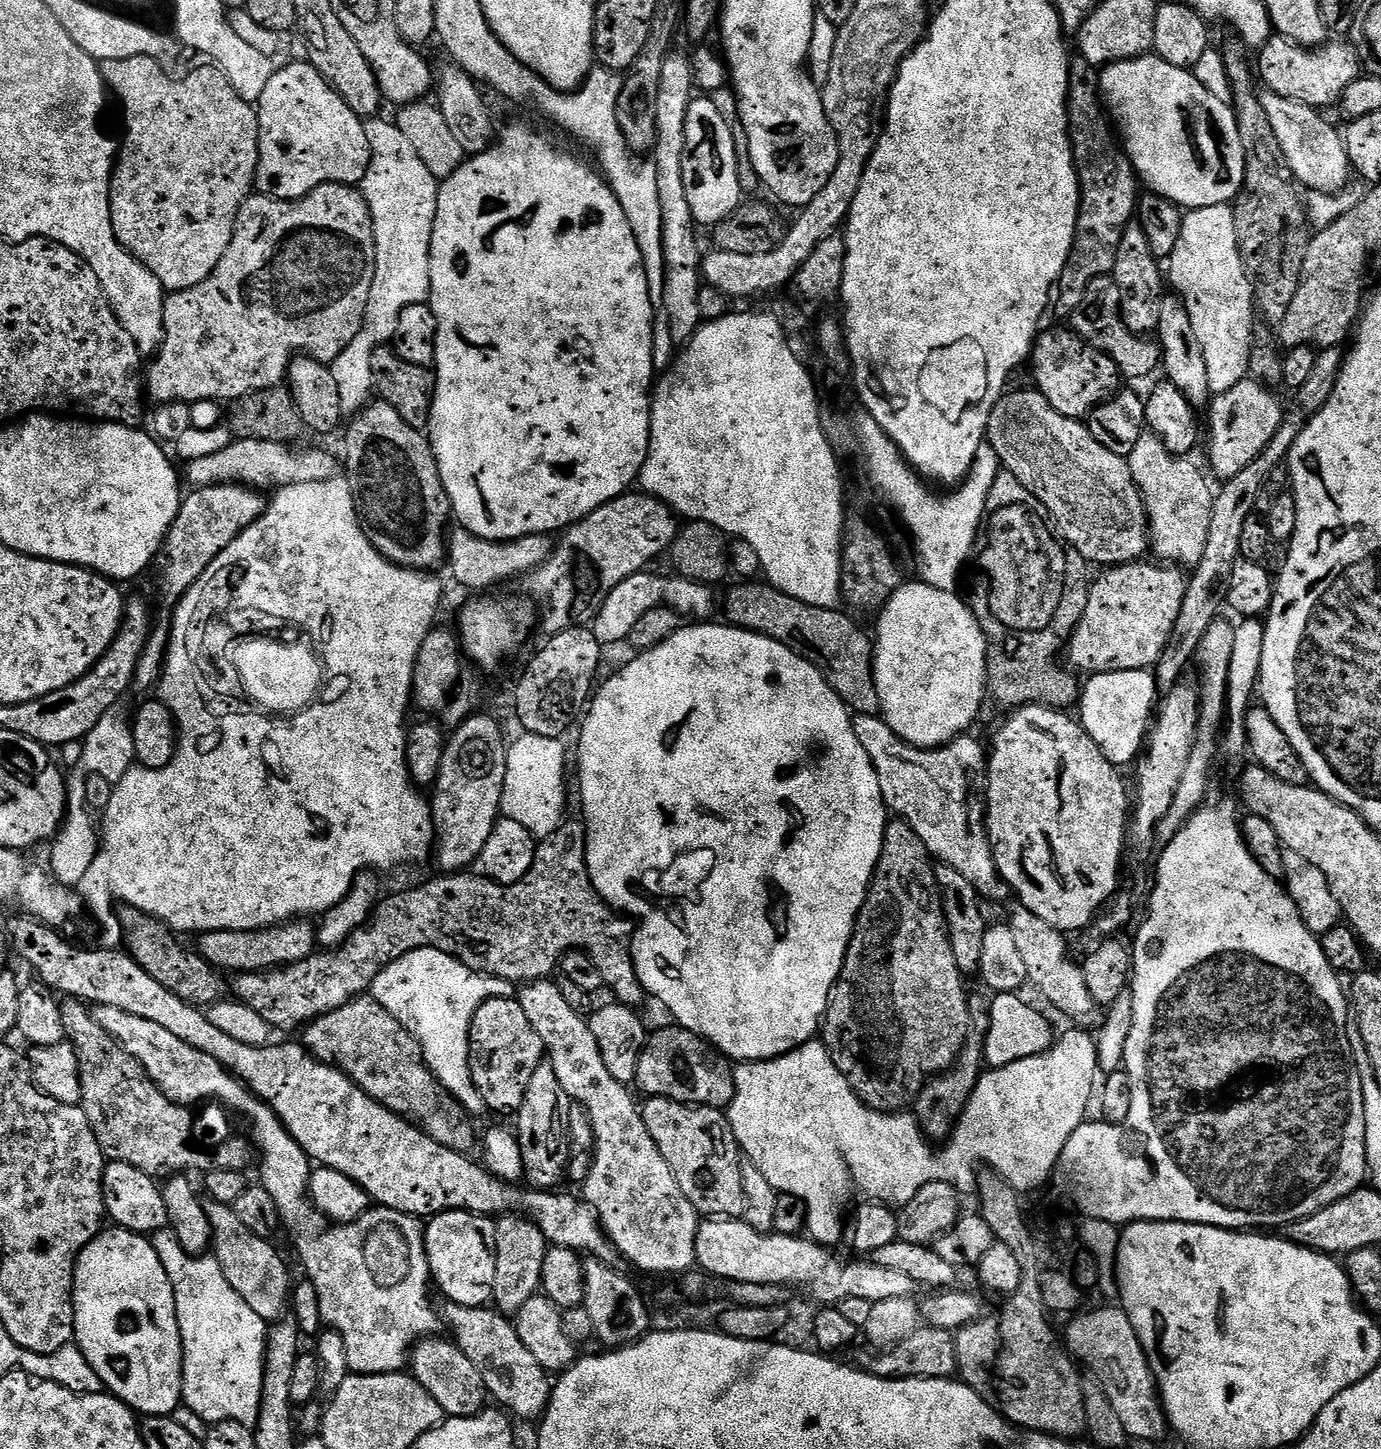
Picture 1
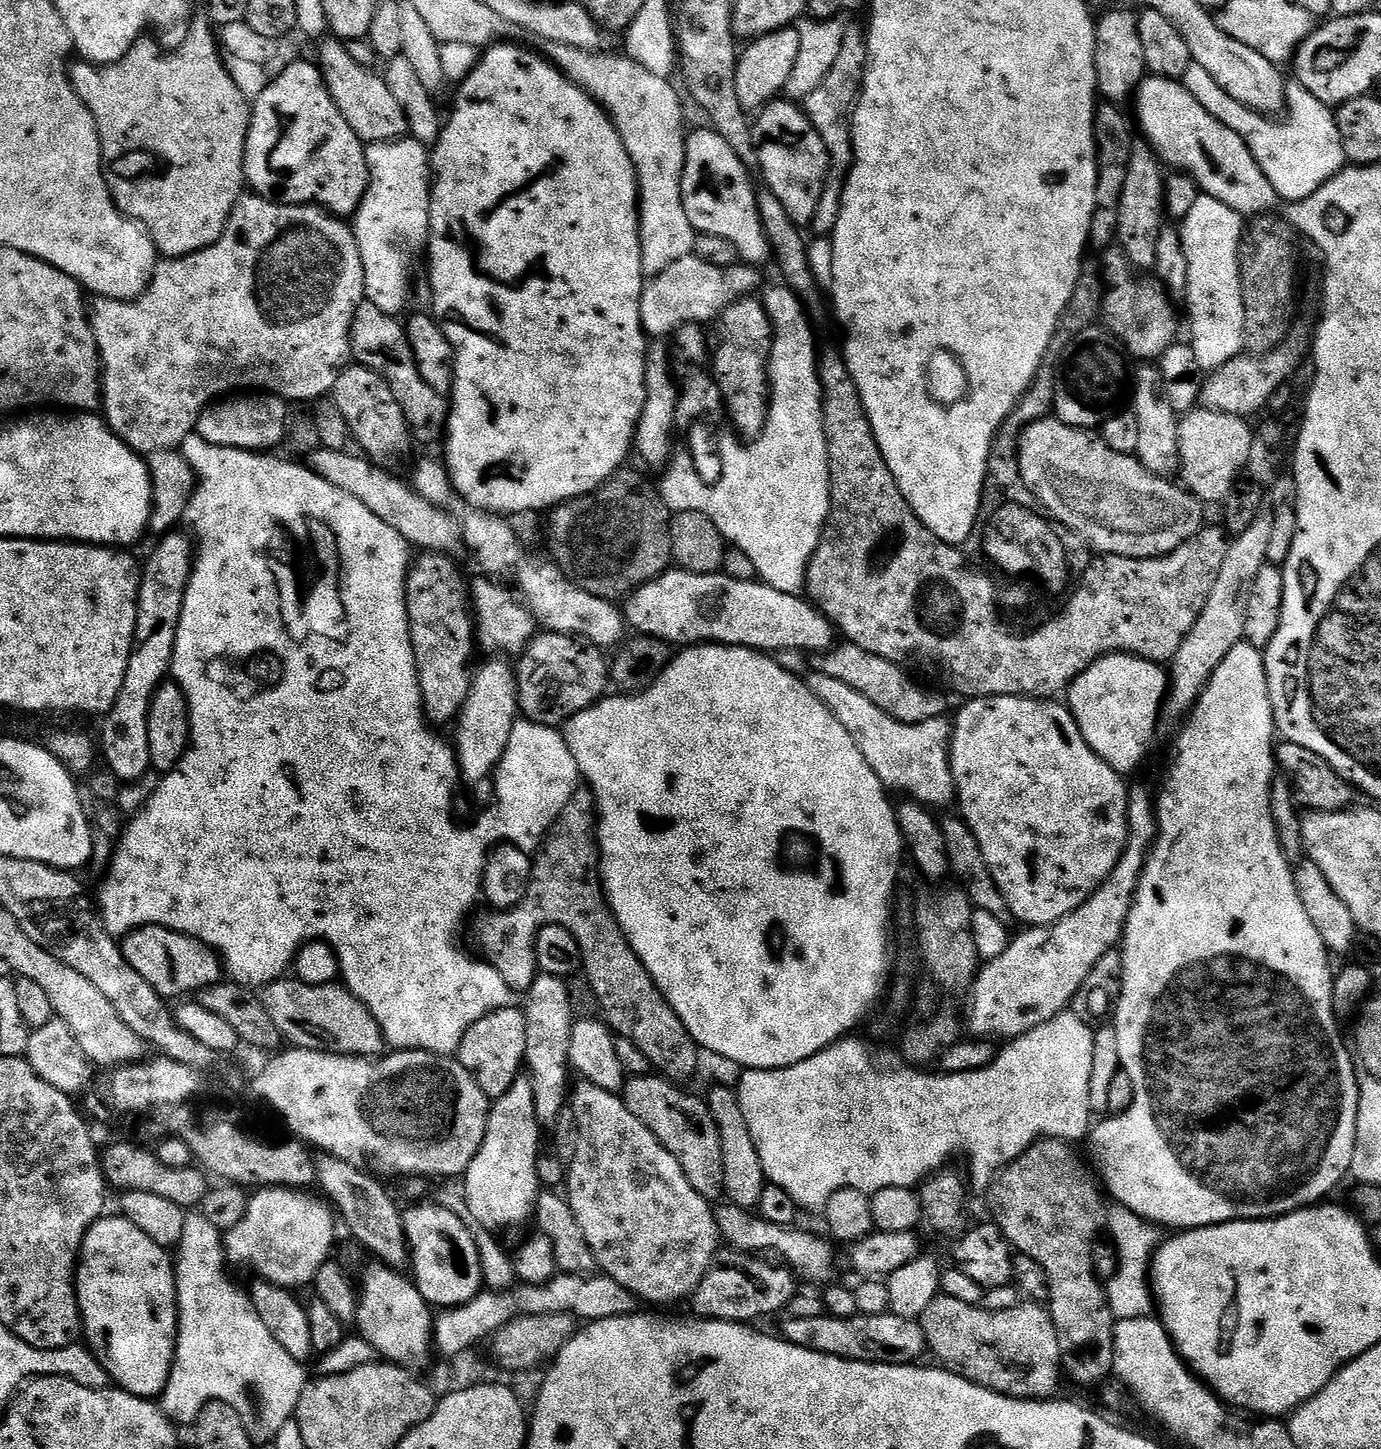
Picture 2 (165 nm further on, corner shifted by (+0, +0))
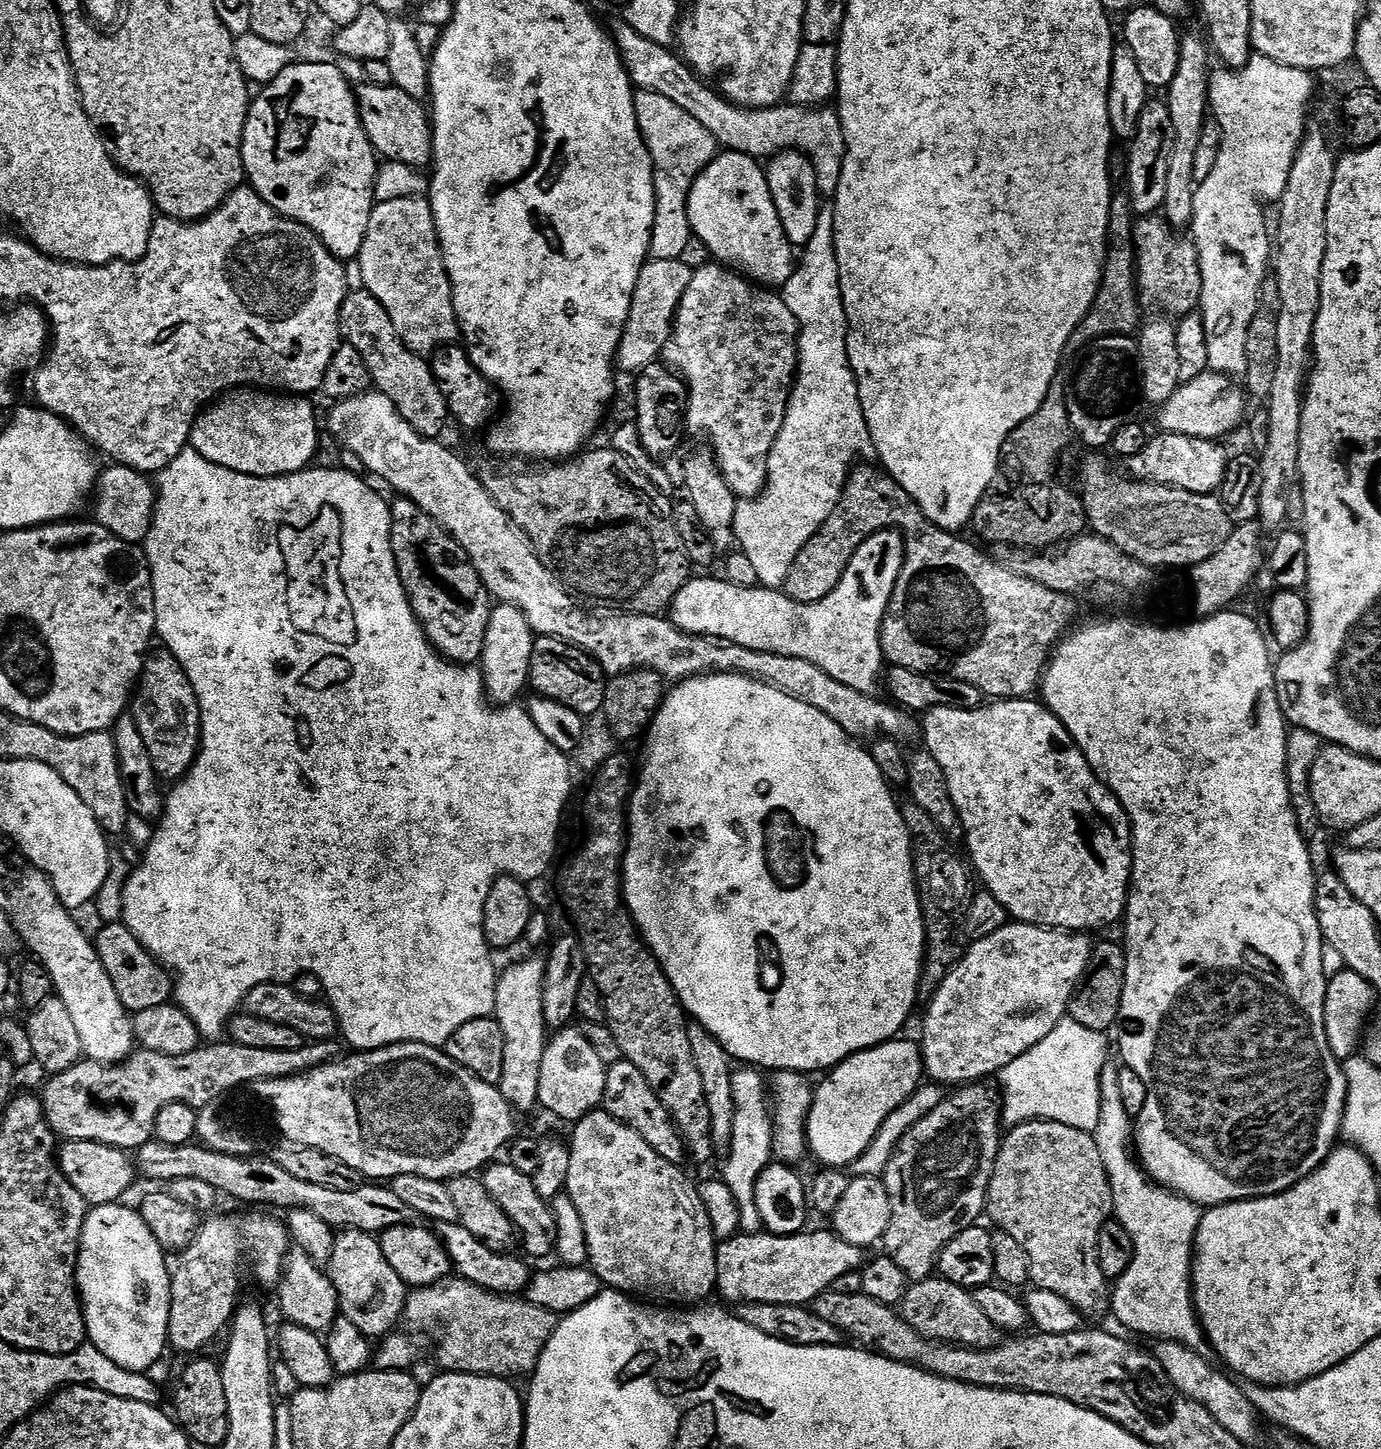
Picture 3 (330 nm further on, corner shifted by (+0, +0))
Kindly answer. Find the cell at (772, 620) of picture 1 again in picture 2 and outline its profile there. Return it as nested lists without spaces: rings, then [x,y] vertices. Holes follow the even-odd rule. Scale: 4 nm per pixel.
[[[840,642],[828,651],[819,653],[815,660],[815,671],[826,674],[828,678],[838,678],[840,682],[846,682],[846,686],[858,690],[858,694],[866,694],[866,698],[870,698],[874,706],[878,706],[880,710],[886,710],[886,714],[890,714],[892,718],[898,718],[898,722],[917,724],[949,715],[946,693],[935,692],[932,688],[923,688],[918,681],[911,680],[900,669],[903,667],[897,661],[878,658],[878,654],[869,654],[867,650],[862,650],[862,646]]]

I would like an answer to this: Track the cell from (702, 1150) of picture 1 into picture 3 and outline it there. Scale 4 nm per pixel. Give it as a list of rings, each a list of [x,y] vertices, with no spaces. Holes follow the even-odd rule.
[[[626,1059],[619,1060],[616,1064],[611,1065],[608,1070],[606,1080],[606,1094],[604,1095],[603,1111],[609,1112],[618,1122],[629,1124],[662,1158],[666,1158],[672,1164],[683,1165],[686,1160],[686,1141],[684,1135],[677,1128],[675,1121],[672,1120],[671,1114],[668,1113],[668,1107],[660,1100],[660,1095],[646,1082],[646,1074],[638,1070]]]

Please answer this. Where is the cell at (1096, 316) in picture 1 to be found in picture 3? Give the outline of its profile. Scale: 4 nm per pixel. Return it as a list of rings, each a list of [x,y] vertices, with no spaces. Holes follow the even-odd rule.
[[[1163,215],[1141,216],[1134,226],[1136,247],[1136,287],[1145,309],[1157,308],[1157,313],[1172,318],[1189,316],[1197,311],[1202,298],[1202,270],[1195,243],[1173,228]]]

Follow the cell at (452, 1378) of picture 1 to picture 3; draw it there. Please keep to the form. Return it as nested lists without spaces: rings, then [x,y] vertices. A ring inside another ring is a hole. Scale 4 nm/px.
[[[357,1228],[337,1231],[332,1247],[330,1275],[340,1299],[339,1315],[350,1318],[350,1322],[354,1322],[362,1334],[369,1338],[383,1338],[399,1325],[396,1323],[401,1323],[404,1307],[408,1305],[410,1288],[398,1270],[390,1266],[386,1254],[382,1254],[379,1239],[373,1233]]]

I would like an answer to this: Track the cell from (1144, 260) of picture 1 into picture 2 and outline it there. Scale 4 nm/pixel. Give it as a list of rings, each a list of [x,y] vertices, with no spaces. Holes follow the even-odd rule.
[[[1136,142],[1130,154],[1130,170],[1126,174],[1126,186],[1122,186],[1122,202],[1118,210],[1116,240],[1118,247],[1130,258],[1137,270],[1155,269],[1158,258],[1158,234],[1166,227],[1164,207],[1164,182],[1166,168],[1160,157],[1147,142]]]

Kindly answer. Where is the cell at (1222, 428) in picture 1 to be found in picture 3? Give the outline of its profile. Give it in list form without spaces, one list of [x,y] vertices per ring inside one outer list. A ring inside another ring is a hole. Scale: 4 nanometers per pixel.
[[[1161,431],[1160,436],[1153,435],[1149,439],[1146,450],[1142,454],[1127,457],[1126,464],[1135,479],[1146,484],[1161,484],[1178,490],[1186,490],[1203,496],[1213,495],[1224,481],[1226,466],[1230,459],[1215,440],[1190,438],[1182,434]]]

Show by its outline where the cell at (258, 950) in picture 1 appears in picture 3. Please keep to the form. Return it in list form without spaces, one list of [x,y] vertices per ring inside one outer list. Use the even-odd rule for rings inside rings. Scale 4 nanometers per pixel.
[[[123,922],[105,923],[101,928],[101,932],[94,936],[96,953],[102,958],[102,966],[106,966],[106,974],[110,974],[110,982],[114,982],[114,990],[118,990],[118,998],[122,998],[122,1006],[135,1014],[150,1010],[150,1006],[169,1003],[174,996],[173,973],[138,942]]]

